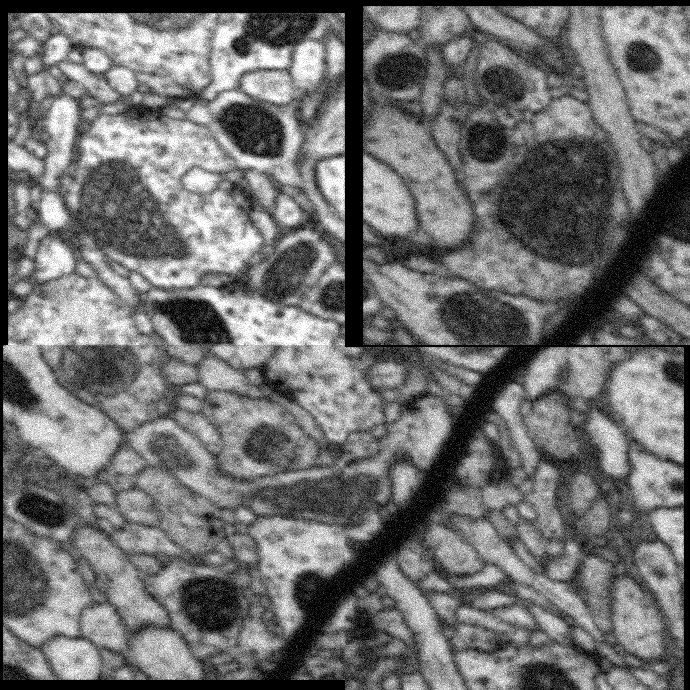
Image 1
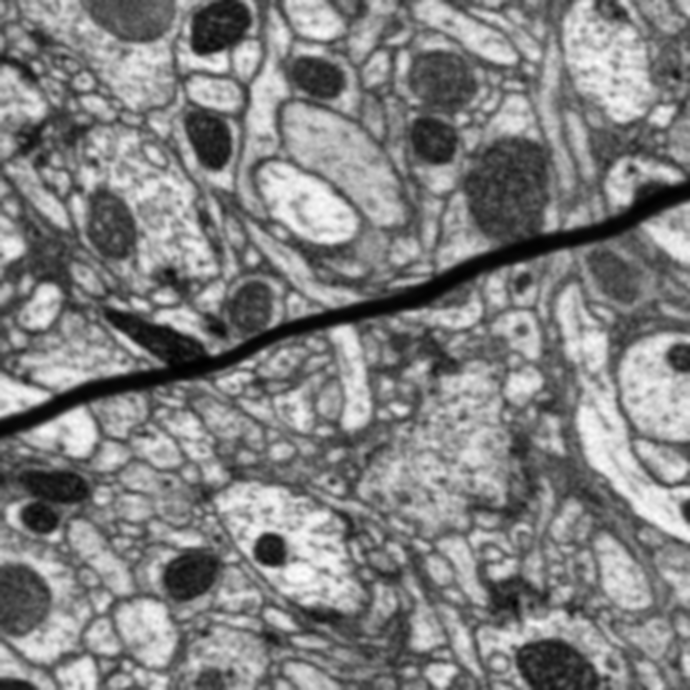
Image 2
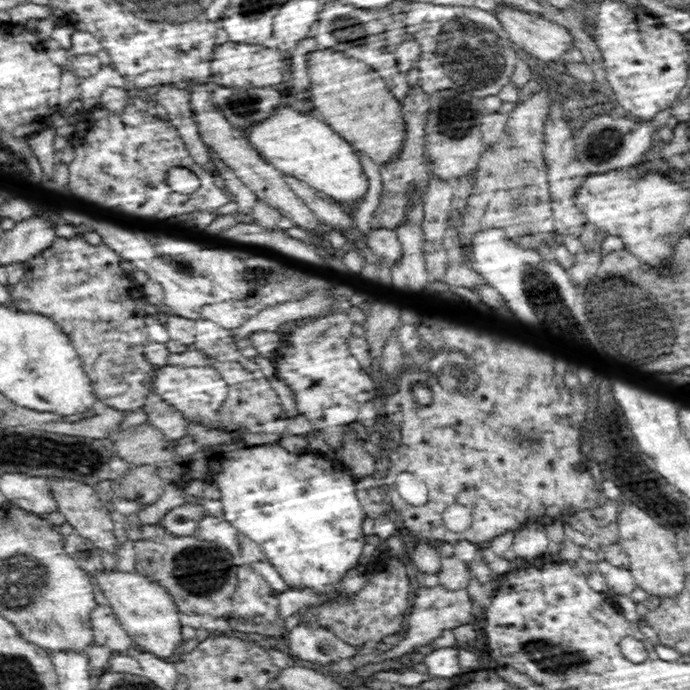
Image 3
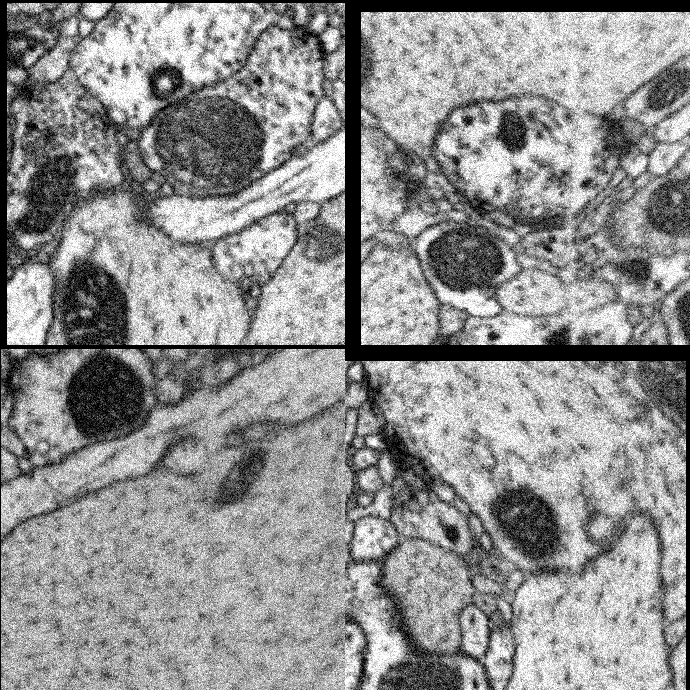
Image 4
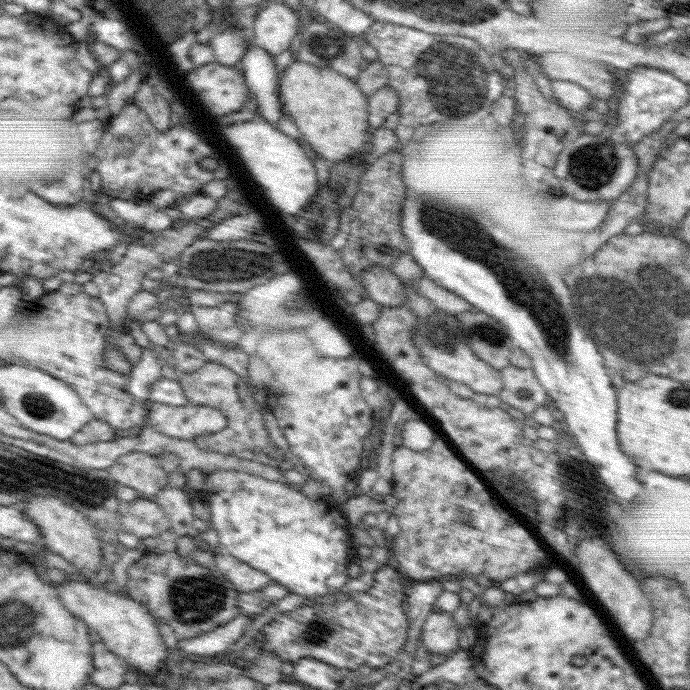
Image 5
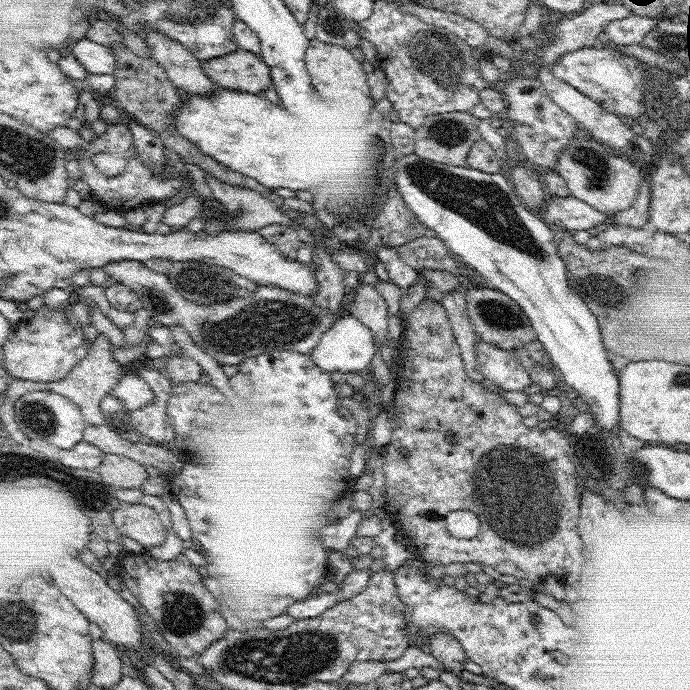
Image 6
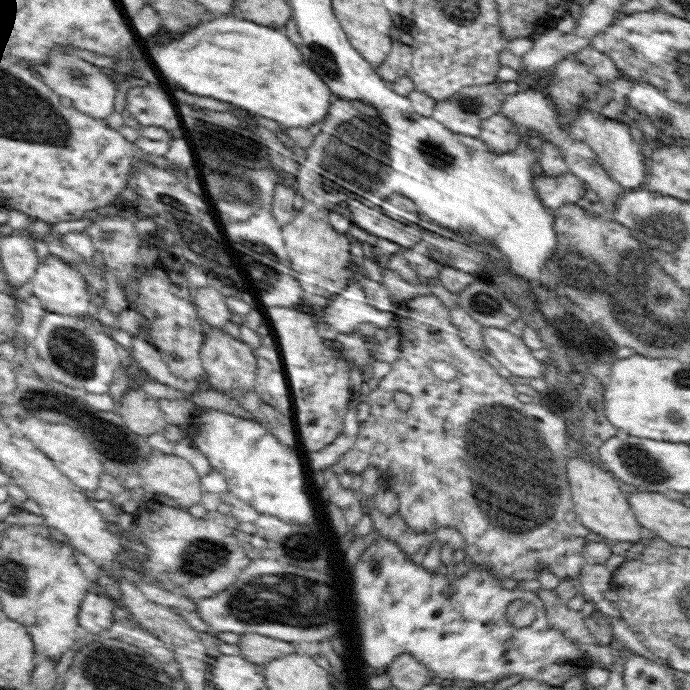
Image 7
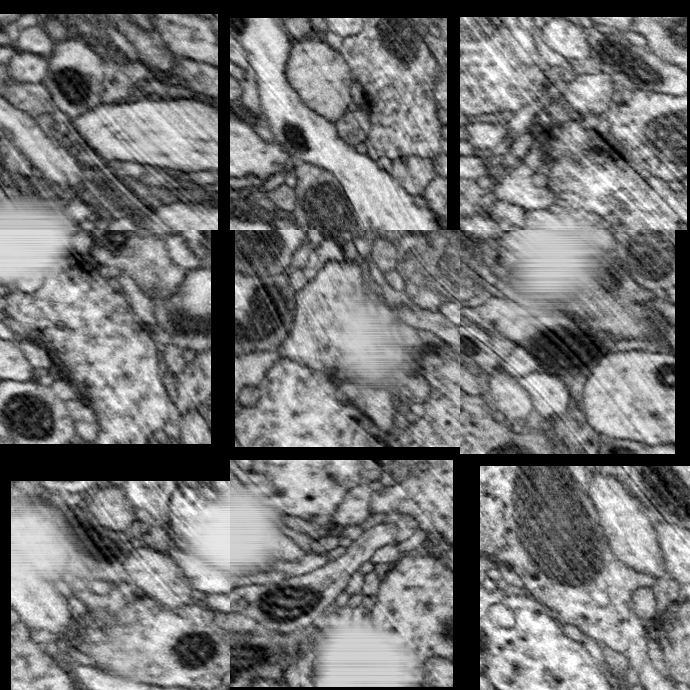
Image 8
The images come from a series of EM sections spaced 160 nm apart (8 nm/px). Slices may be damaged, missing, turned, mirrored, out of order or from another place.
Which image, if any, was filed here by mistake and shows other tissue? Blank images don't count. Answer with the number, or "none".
4

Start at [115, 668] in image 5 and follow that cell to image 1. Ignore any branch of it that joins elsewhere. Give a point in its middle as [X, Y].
[101, 623]

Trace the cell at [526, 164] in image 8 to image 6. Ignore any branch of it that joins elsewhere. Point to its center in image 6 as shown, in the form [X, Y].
[595, 175]

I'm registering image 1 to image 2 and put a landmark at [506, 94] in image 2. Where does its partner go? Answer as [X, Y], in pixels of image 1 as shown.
[564, 109]

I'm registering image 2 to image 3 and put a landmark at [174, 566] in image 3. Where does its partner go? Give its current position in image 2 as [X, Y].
[165, 578]

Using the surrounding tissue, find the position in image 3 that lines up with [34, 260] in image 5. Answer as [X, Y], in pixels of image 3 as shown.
[38, 217]

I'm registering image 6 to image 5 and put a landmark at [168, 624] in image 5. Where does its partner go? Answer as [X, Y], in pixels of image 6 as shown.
[164, 628]

